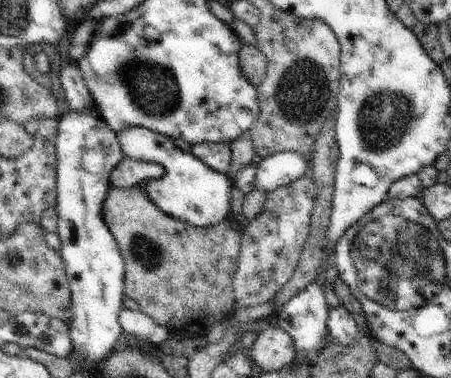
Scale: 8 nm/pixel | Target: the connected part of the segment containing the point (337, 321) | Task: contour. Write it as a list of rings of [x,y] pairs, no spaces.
[[[343,304],[330,306],[327,328],[331,341],[341,346],[353,346],[353,342],[361,336],[358,322]]]

